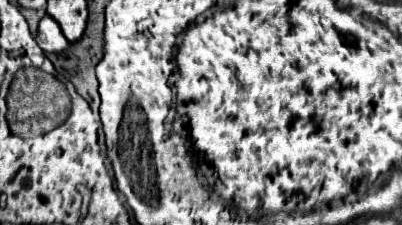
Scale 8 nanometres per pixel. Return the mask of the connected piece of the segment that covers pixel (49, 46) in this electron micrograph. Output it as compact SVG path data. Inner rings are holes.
M44 16L40 20L40 28L38 28L38 36L36 36L36 42L40 44L42 50L46 52L52 52L52 54L62 54L66 48L68 48L68 40L64 38L58 22L50 16Z

